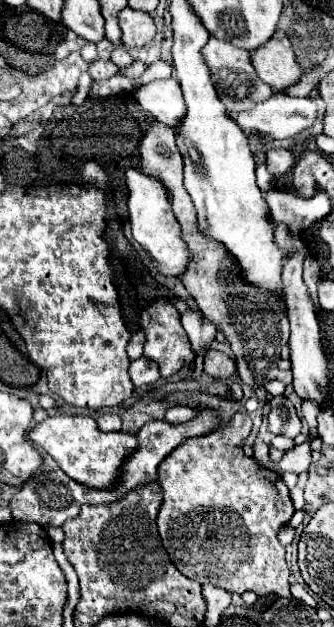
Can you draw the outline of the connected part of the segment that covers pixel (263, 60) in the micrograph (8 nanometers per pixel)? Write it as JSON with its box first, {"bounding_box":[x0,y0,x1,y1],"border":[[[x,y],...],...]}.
{"bounding_box":[251,30,303,90],"border":[[[277,30],[271,42],[259,48],[259,52],[251,52],[251,62],[255,64],[257,76],[273,90],[285,90],[297,84],[303,76],[303,68],[283,30]]]}

